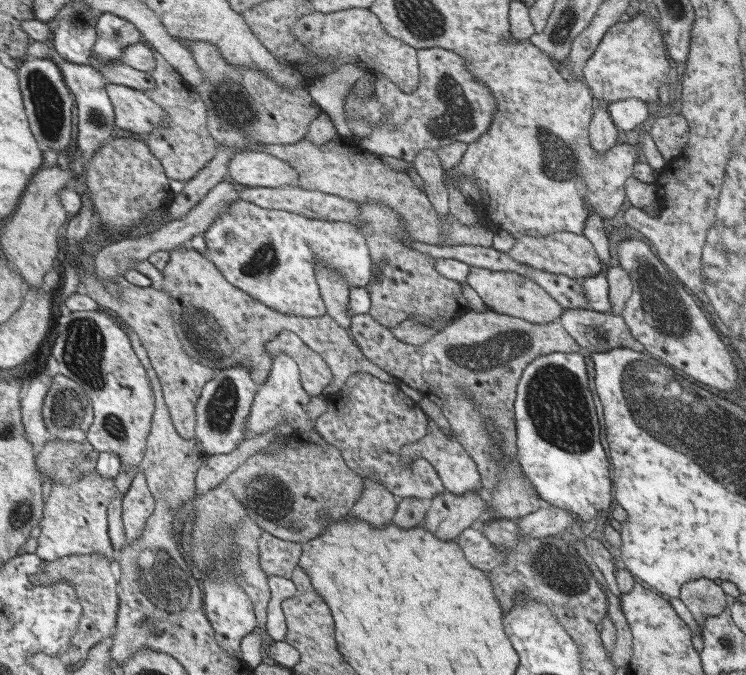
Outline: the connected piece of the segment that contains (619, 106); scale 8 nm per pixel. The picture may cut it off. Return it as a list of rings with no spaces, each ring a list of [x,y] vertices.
[[[625,99],[607,104],[607,113],[619,130],[639,129],[641,122],[648,118],[645,103],[639,99]]]

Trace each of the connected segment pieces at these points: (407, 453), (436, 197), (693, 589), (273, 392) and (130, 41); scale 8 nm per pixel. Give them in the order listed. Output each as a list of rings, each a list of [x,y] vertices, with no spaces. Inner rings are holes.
[[[432,422],[429,434],[419,439],[414,444],[408,444],[400,451],[403,464],[413,460],[415,457],[424,458],[432,464],[436,469],[436,473],[440,479],[444,481],[445,490],[451,494],[460,495],[467,491],[483,490],[483,482],[480,480],[480,473],[474,463],[474,460],[469,456],[468,452],[459,444],[459,441],[453,436],[453,432],[449,430],[448,434],[444,434],[435,422]]]
[[[421,149],[411,164],[423,179],[424,195],[428,197],[440,216],[445,217],[449,214],[447,210],[448,190],[443,182],[445,170],[438,156],[430,149]]]
[[[705,578],[689,581],[680,589],[679,600],[688,607],[697,624],[703,625],[707,617],[717,616],[730,603],[723,590]]]
[[[277,355],[271,359],[268,378],[257,389],[252,399],[251,414],[248,415],[244,428],[244,441],[253,438],[256,434],[268,432],[278,424],[288,424],[292,431],[312,430],[314,421],[307,417],[308,393],[303,388],[296,362],[287,355]]]
[[[111,12],[100,13],[96,31],[98,39],[93,55],[107,62],[123,60],[128,46],[140,43],[144,38],[136,24]]]

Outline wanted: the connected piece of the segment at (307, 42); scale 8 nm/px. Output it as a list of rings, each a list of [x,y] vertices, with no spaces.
[[[347,8],[337,12],[322,13],[313,11],[300,16],[292,25],[292,33],[296,39],[306,46],[310,53],[320,59],[327,59],[330,63],[339,59],[343,63],[365,64],[371,74],[385,76],[394,85],[399,86],[401,93],[409,94],[419,89],[419,74],[417,73],[417,59],[412,45],[389,36],[379,18],[367,8]]]

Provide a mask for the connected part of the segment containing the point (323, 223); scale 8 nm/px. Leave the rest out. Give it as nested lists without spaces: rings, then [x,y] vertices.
[[[240,199],[225,207],[213,224],[203,233],[206,244],[206,257],[212,261],[224,275],[229,284],[236,285],[250,297],[268,305],[277,312],[291,316],[315,318],[325,316],[328,307],[320,297],[314,277],[314,262],[321,261],[326,267],[335,269],[351,287],[363,287],[371,275],[370,245],[365,234],[355,225],[337,220],[313,220],[300,213],[290,213],[279,209],[260,208],[249,201]]]

